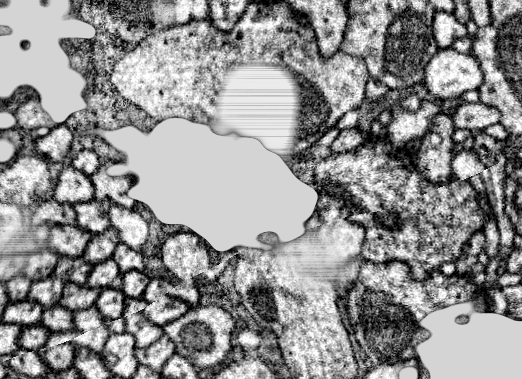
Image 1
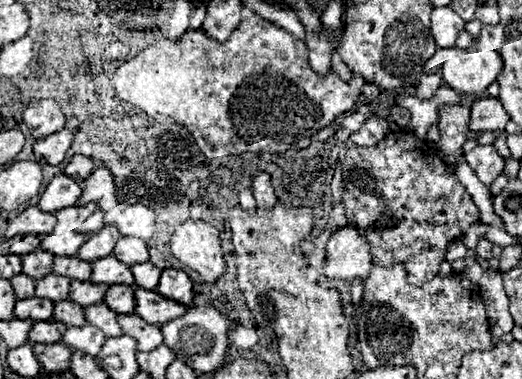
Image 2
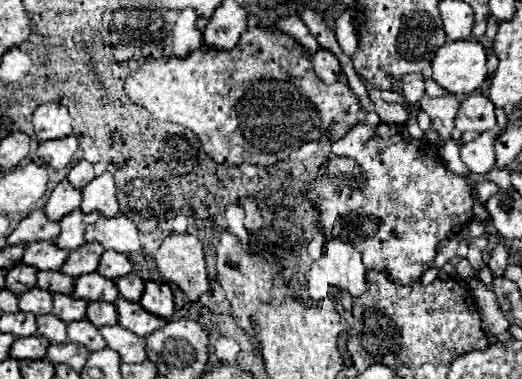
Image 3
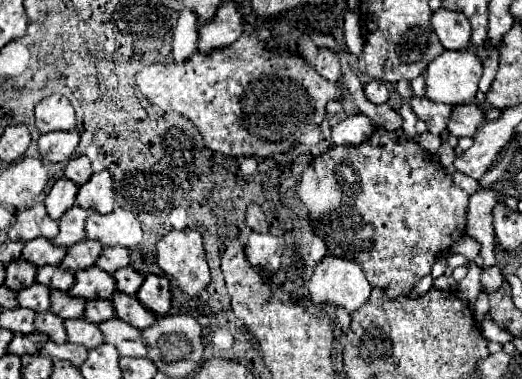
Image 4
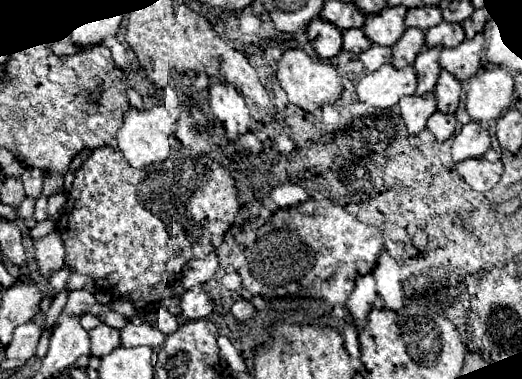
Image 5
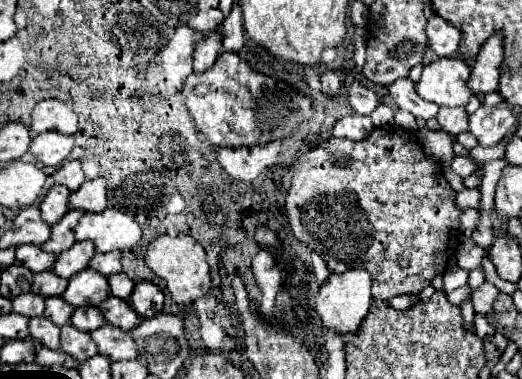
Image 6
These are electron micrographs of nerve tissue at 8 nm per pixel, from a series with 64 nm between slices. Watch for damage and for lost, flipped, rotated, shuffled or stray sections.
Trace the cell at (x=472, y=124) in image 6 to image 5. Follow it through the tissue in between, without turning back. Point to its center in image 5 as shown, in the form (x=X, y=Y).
(x=68, y=340)

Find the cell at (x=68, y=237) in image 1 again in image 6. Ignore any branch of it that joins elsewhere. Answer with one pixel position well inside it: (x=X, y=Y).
(x=32, y=256)

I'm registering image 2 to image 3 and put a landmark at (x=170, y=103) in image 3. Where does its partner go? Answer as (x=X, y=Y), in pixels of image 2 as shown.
(x=163, y=100)

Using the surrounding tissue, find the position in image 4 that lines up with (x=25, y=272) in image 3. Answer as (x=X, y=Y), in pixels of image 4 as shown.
(x=28, y=265)

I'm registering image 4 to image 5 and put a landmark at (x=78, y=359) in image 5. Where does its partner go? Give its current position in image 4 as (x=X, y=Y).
(x=488, y=110)

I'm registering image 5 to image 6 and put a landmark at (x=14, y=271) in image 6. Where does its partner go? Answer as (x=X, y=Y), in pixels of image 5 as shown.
(x=461, y=11)

